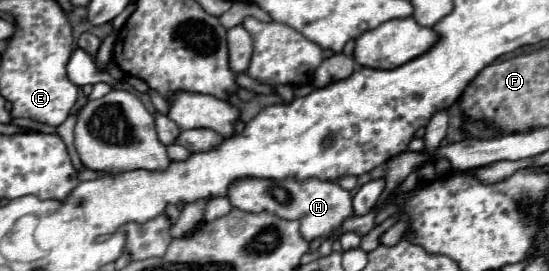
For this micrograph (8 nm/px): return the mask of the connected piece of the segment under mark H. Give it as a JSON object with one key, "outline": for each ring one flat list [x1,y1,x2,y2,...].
{"outline":[[240,179,240,183,232,183,232,191,228,191,226,197,232,207,242,211,270,211,282,219,300,219,300,231,308,241,336,233,342,221,354,215,350,193,320,179,308,179,308,183,296,183,296,179,280,179,280,183,276,183,276,179]]}

